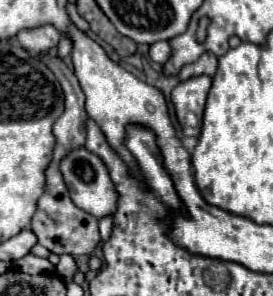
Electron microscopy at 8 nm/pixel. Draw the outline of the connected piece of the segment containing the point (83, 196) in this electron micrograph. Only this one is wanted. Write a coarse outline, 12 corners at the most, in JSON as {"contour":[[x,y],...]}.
{"contour":[[85,147],[61,161],[77,207],[97,219],[117,211],[105,163]]}

